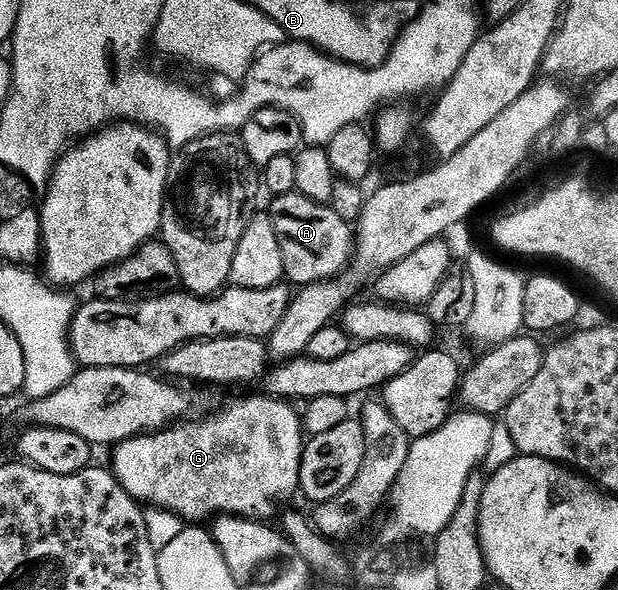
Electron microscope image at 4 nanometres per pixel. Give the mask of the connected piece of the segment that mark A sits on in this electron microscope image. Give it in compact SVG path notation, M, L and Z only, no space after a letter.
M297 192L276 197L270 203L269 216L285 259L283 271L292 286L334 281L351 264L355 248L353 225L341 219L330 204L314 201Z

